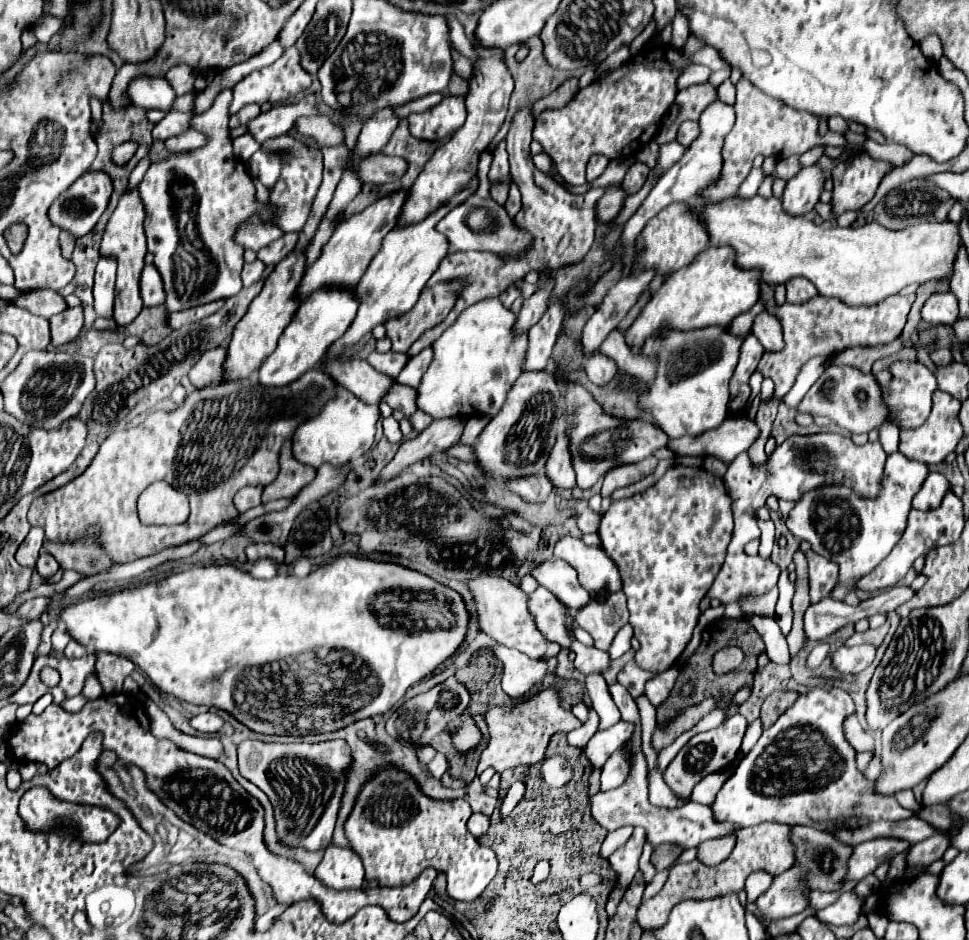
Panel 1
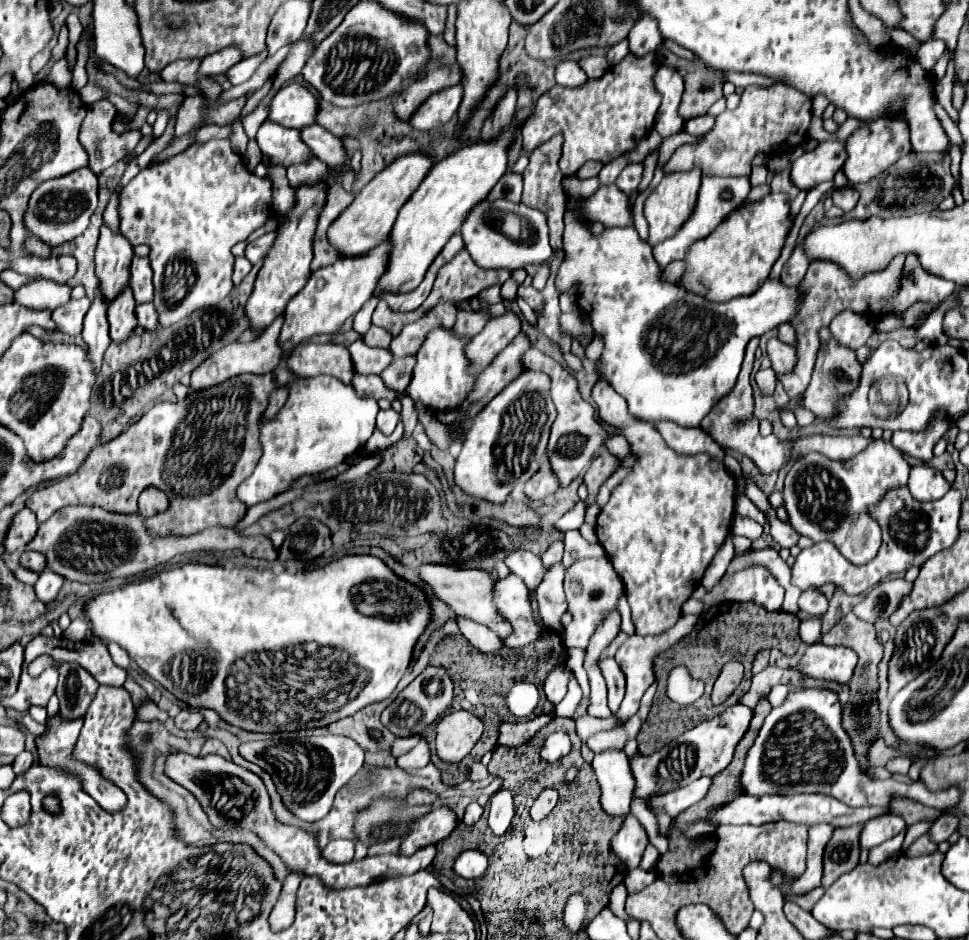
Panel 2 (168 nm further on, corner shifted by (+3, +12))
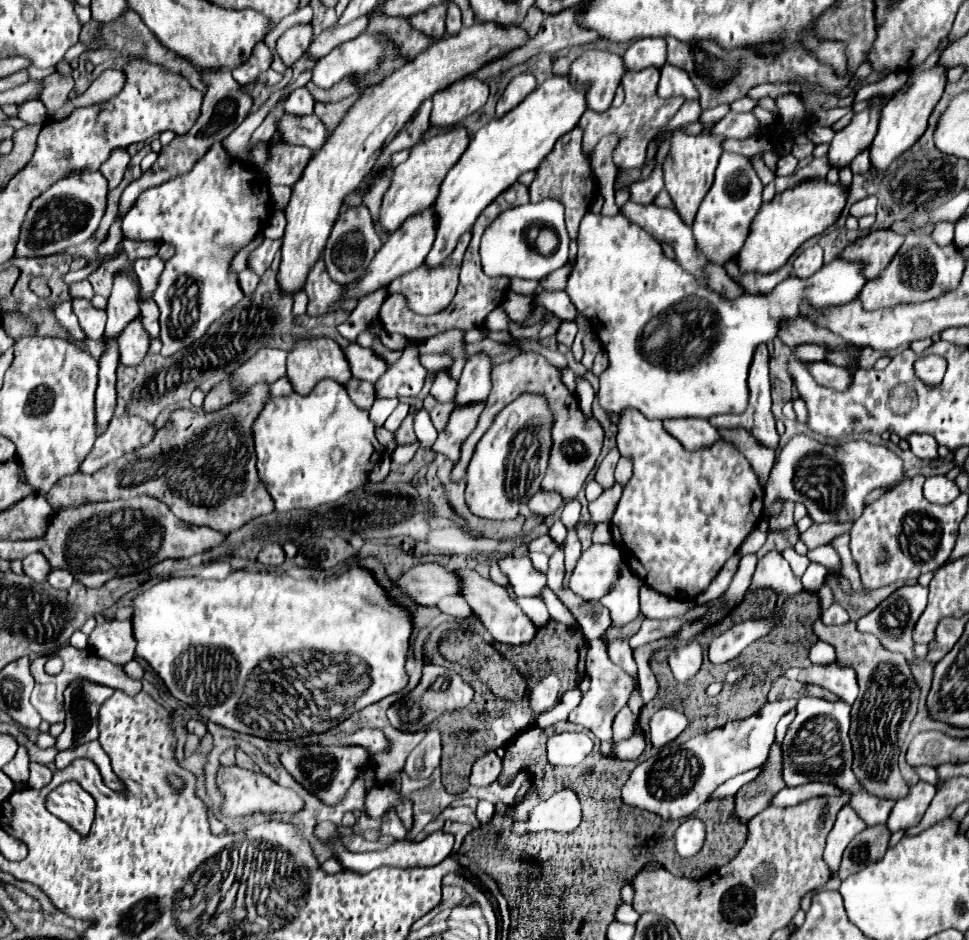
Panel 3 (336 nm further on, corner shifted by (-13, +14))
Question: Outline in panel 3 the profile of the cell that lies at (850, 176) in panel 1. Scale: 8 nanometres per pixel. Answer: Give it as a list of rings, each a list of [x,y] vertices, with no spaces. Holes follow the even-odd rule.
[[[936,66],[936,68],[926,70],[922,74],[912,74],[908,78],[906,86],[902,90],[898,90],[888,104],[884,104],[884,108],[880,112],[878,134],[870,146],[872,168],[886,170],[898,156],[908,152],[920,140],[920,136],[928,128],[928,116],[932,114],[936,102],[940,100],[942,92],[944,92],[944,84],[946,84],[944,68]]]

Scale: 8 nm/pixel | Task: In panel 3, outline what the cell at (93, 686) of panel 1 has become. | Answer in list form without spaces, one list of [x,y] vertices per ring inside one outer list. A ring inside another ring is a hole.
[[[74,680],[64,690],[66,728],[56,738],[58,750],[90,742],[98,738],[98,710],[106,698],[114,694],[112,688],[92,684],[90,680]]]

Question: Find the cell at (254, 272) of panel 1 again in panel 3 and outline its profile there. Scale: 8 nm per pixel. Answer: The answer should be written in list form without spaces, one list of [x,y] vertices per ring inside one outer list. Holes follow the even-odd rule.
[[[246,268],[244,272],[238,274],[238,280],[240,280],[240,288],[242,288],[246,294],[252,294],[260,278],[256,278],[256,272],[250,272],[250,268]]]

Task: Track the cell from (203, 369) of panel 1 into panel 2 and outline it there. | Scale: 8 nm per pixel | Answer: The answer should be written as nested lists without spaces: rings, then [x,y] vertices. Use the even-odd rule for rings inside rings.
[[[280,314],[264,330],[264,334],[258,340],[248,342],[248,344],[234,342],[232,346],[224,346],[224,350],[220,350],[220,354],[212,354],[212,358],[208,358],[208,362],[204,362],[204,366],[200,366],[192,372],[192,384],[190,384],[192,390],[206,390],[206,388],[218,386],[218,384],[226,382],[228,378],[234,378],[234,376],[240,376],[240,374],[256,374],[258,376],[258,374],[272,372],[282,362],[282,356],[284,356],[284,350],[278,344],[278,334],[280,334],[282,322],[284,322],[284,316]]]

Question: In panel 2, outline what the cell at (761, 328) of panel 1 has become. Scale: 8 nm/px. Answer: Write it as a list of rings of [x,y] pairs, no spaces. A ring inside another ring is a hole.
[[[772,338],[766,346],[768,350],[768,358],[772,360],[772,368],[776,374],[788,374],[794,370],[796,366],[796,352],[792,346],[780,342],[778,338]]]

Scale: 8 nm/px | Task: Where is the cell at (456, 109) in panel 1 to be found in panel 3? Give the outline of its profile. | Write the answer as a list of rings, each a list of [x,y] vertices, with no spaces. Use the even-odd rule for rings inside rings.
[[[464,78],[456,84],[450,84],[448,88],[436,92],[430,124],[448,128],[458,122],[462,122],[466,116],[474,114],[486,104],[488,98],[488,86],[482,80],[476,78]]]

